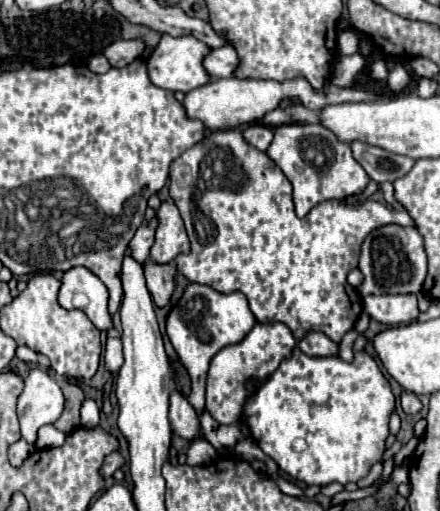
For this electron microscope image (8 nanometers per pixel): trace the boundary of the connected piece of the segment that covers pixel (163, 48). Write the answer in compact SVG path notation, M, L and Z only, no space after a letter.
M164 34L158 42L158 46L154 48L154 52L148 58L148 76L152 80L152 84L170 90L170 92L190 92L198 86L204 86L206 82L210 82L210 76L206 74L206 70L202 68L202 58L210 52L210 48L192 38L192 36L180 36L180 38L172 38L168 34Z

